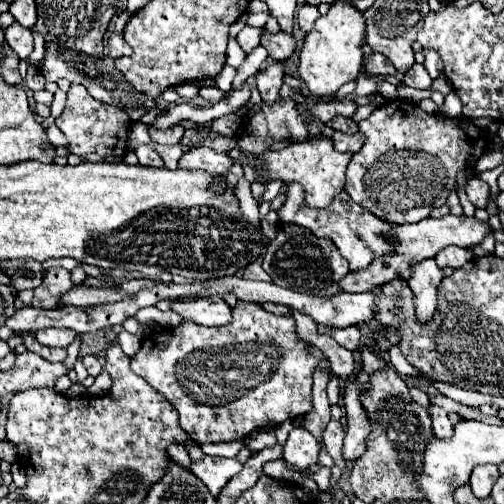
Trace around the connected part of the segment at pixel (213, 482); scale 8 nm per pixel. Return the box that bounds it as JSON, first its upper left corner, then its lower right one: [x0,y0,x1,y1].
[191,457,241,497]

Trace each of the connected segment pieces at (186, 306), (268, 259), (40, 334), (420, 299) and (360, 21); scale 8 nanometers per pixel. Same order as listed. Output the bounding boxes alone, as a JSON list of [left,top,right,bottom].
[[171,295,233,325],[263,223,349,297],[35,329,77,347],[407,259,443,321],[299,1,365,97]]

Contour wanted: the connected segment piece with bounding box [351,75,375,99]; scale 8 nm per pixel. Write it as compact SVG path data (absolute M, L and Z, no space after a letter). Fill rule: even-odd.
M363 75L357 79L357 89L351 93L351 97L355 99L355 97L359 97L359 95L367 95L367 93L371 93L375 89L375 83L373 83L373 79L365 79Z

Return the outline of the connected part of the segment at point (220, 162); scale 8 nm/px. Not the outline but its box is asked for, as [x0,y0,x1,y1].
[179,147,233,177]

